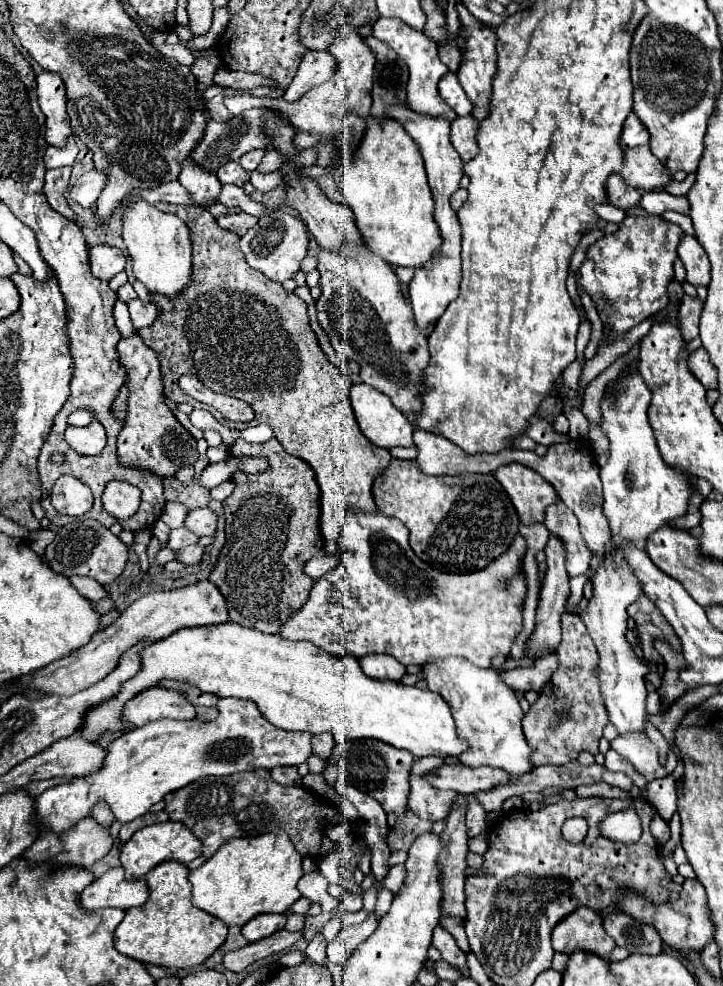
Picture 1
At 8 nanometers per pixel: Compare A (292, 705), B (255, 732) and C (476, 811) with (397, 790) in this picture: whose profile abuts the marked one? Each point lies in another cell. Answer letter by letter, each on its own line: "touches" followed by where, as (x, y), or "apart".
A: touches (379, 740)
B: apart
C: apart

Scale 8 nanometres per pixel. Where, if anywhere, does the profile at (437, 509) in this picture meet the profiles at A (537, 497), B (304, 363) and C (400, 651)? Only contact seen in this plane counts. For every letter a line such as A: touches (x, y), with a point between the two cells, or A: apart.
A: touches (508, 497)
B: touches (373, 483)
C: touches (434, 566)

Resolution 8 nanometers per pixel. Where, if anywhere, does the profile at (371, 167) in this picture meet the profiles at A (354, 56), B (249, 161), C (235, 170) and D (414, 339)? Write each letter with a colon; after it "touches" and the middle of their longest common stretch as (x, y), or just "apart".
A: touches (357, 145)
B: apart
C: apart
D: touches (379, 256)

